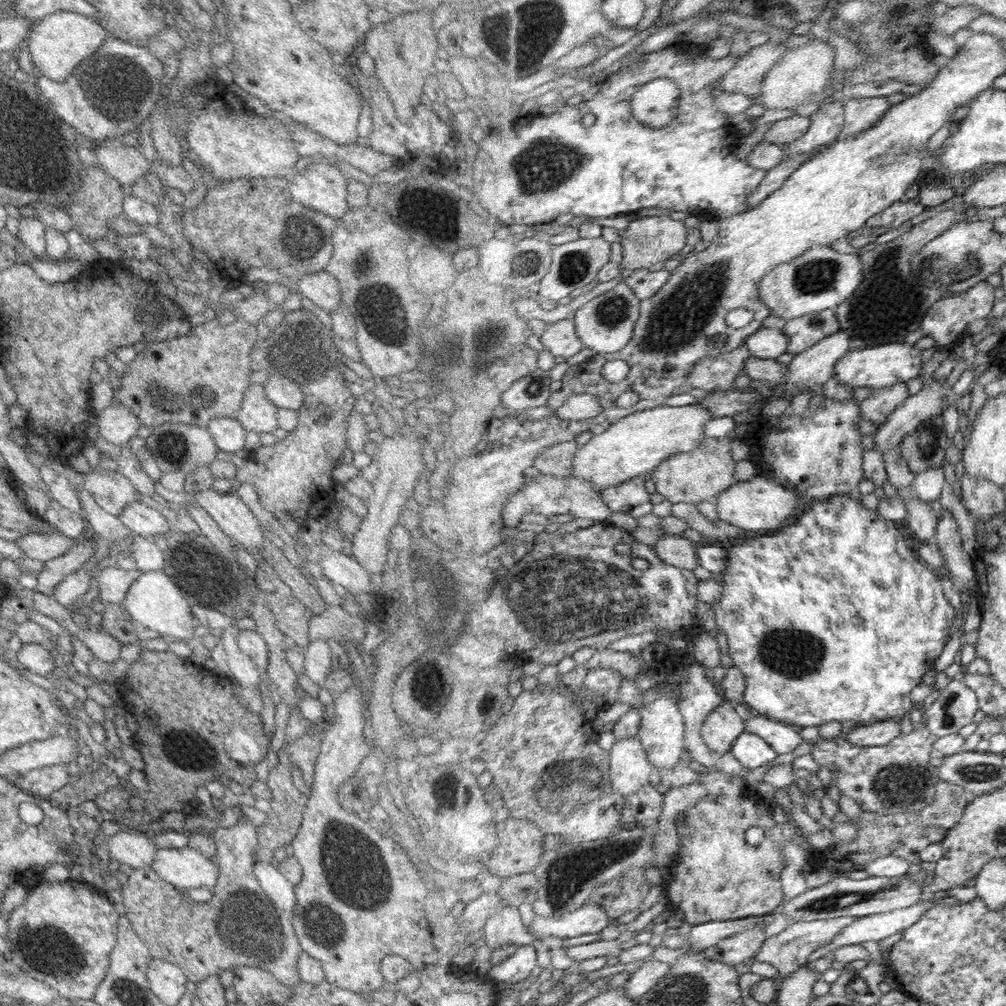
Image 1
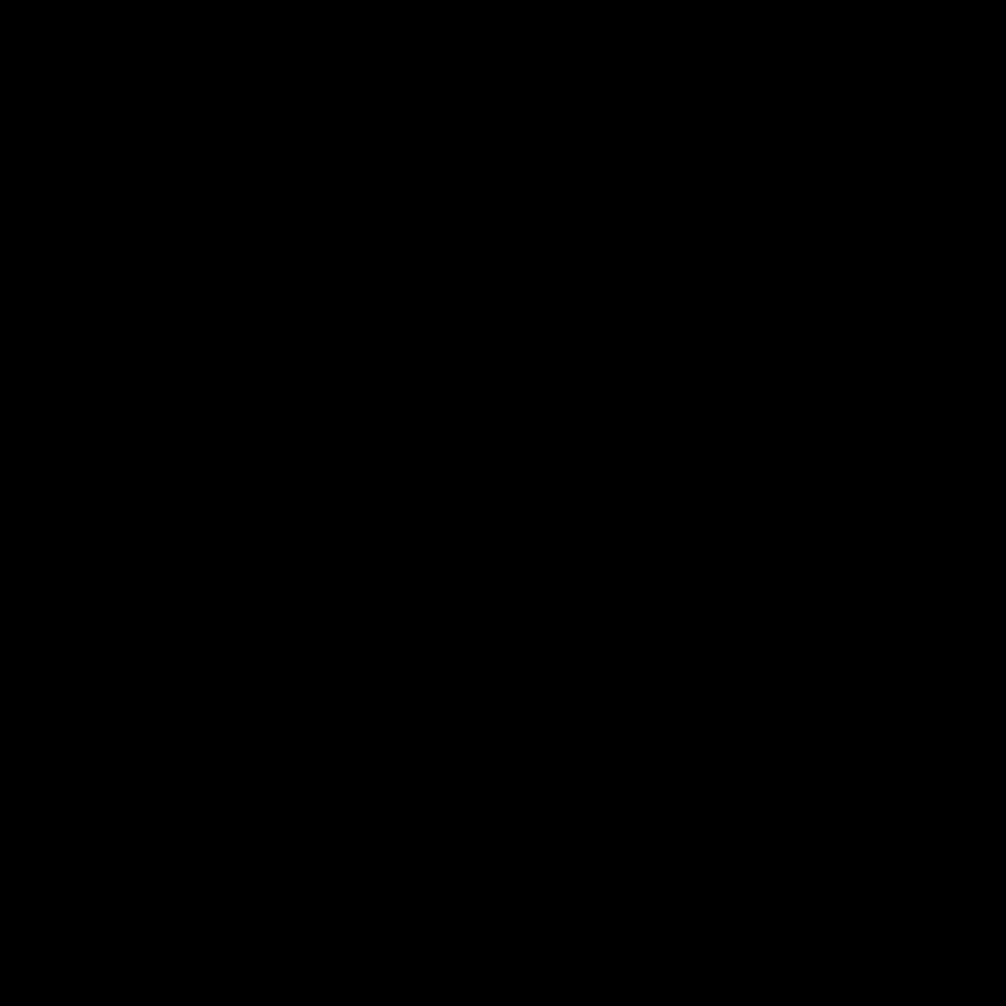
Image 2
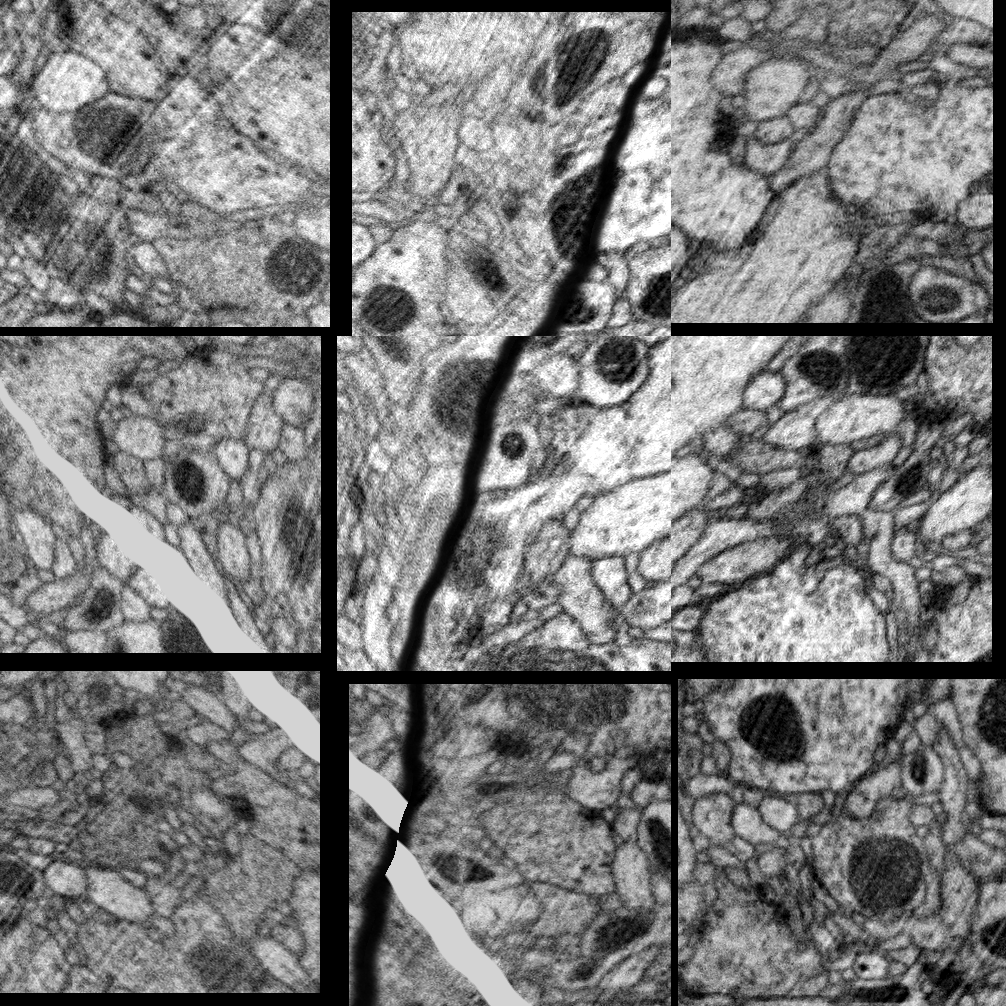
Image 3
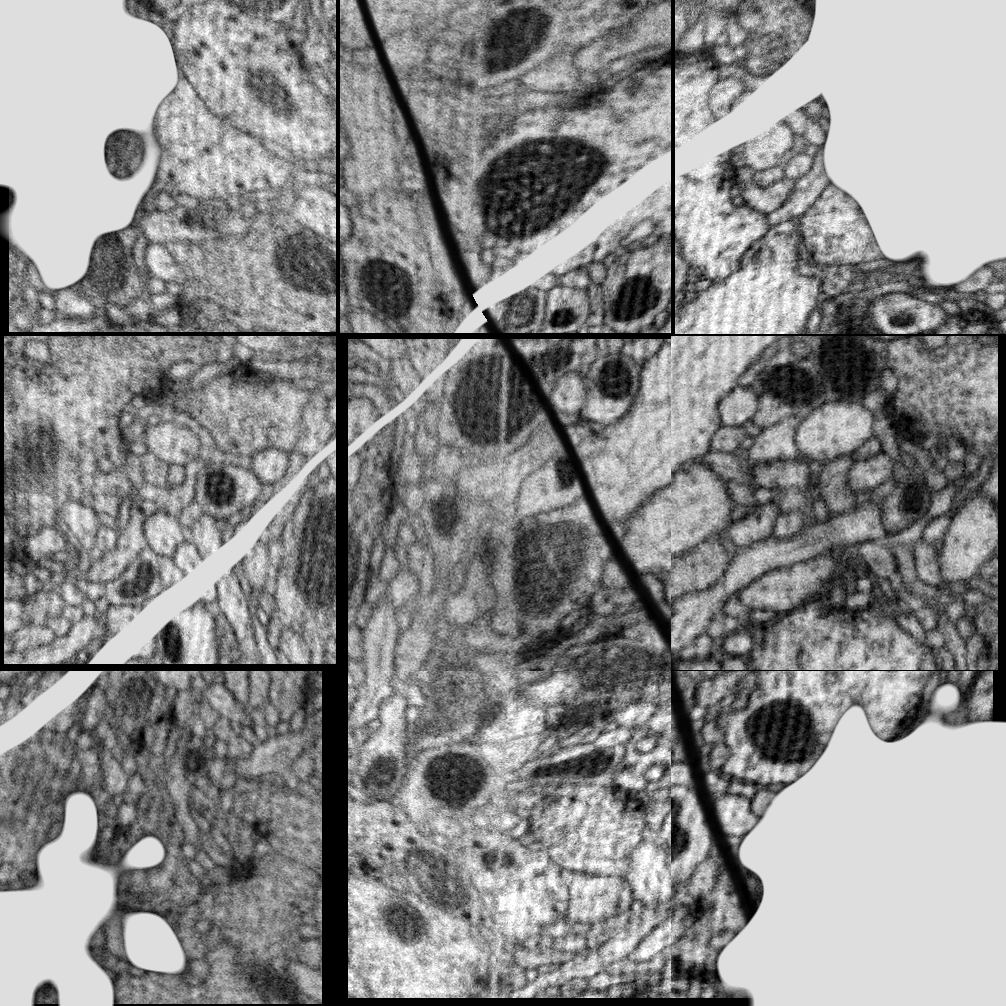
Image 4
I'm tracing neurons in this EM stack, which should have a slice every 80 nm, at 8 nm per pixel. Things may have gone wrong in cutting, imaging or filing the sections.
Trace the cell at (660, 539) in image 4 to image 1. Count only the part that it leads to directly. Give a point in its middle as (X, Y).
(634, 446)

